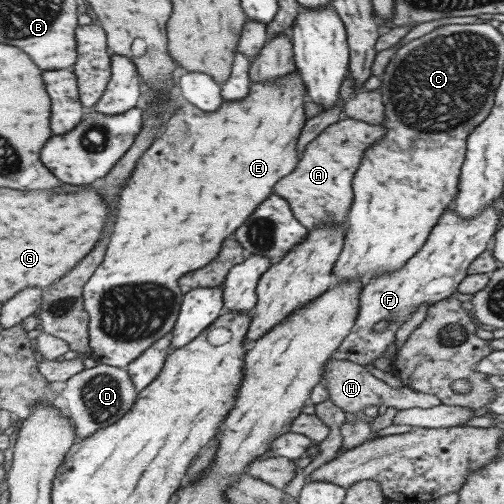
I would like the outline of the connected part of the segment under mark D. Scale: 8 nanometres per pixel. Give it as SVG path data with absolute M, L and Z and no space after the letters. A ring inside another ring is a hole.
M97 364L91 368L83 369L70 376L58 392L65 400L68 417L75 426L75 439L80 440L91 436L95 431L112 425L133 404L136 391L125 369L114 366Z

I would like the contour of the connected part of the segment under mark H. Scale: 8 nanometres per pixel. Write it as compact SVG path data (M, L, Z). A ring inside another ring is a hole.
M329 360L321 374L321 381L326 382L328 400L345 413L361 412L367 406L385 406L385 408L405 410L405 408L431 408L440 403L431 393L416 392L405 386L390 388L385 382L371 375L363 366L348 361Z

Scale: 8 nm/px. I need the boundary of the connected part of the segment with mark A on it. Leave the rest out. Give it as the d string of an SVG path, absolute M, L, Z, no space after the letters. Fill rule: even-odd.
M341 118L333 125L323 128L316 138L313 138L305 150L295 169L281 178L273 192L284 198L295 220L308 231L317 226L341 226L345 224L350 202L352 201L353 174L363 158L365 150L385 136L385 127L373 125L351 118Z

